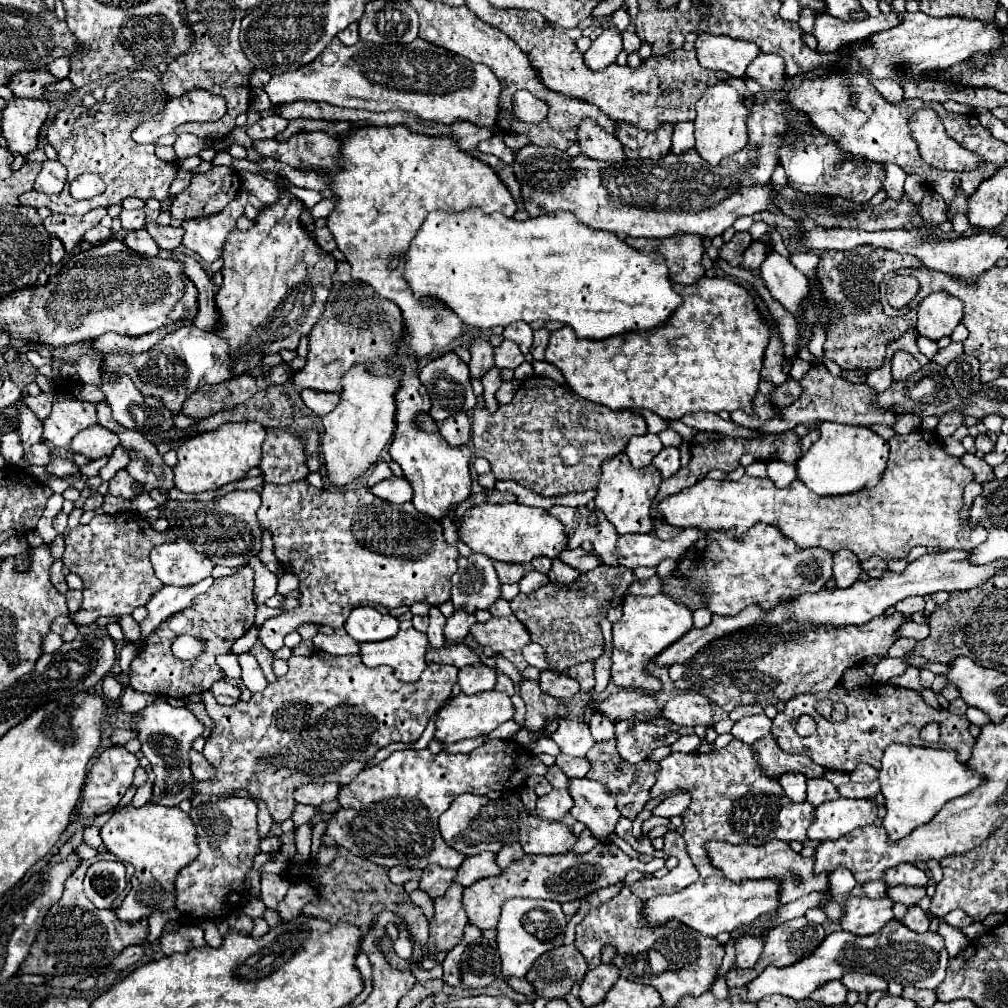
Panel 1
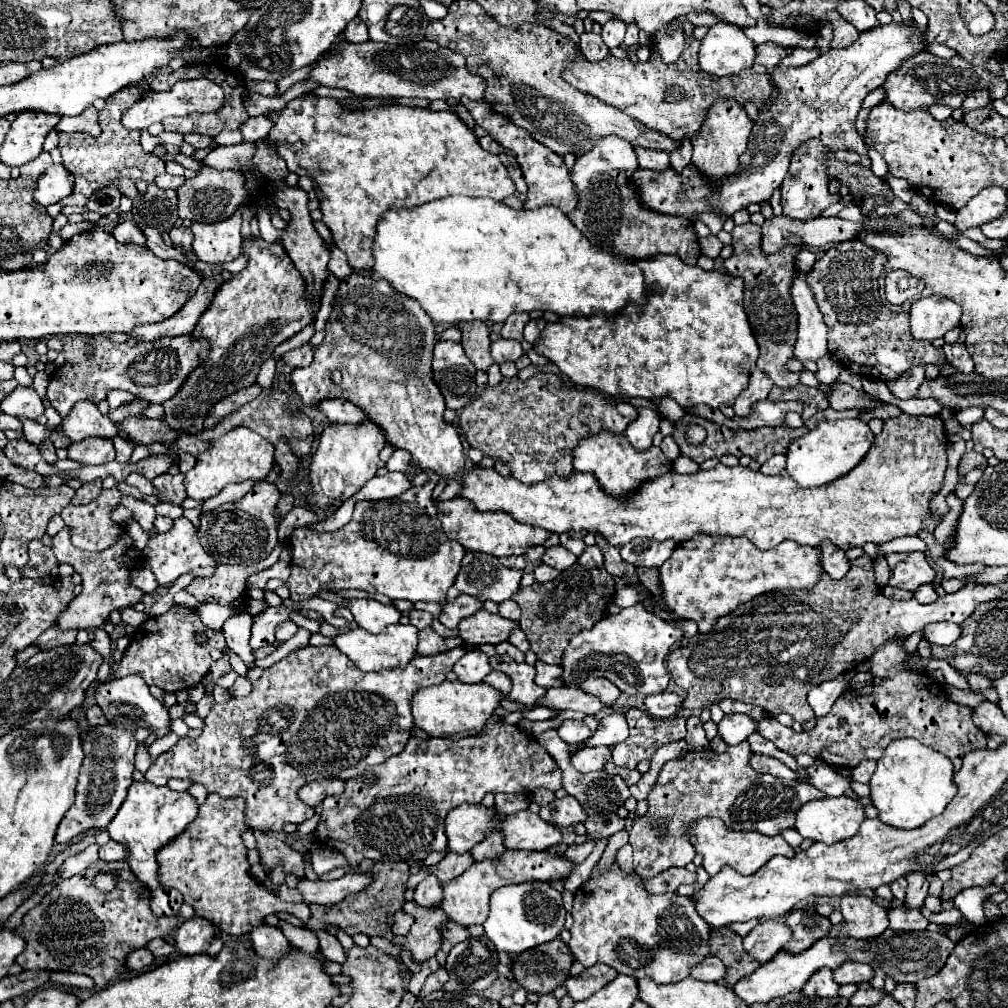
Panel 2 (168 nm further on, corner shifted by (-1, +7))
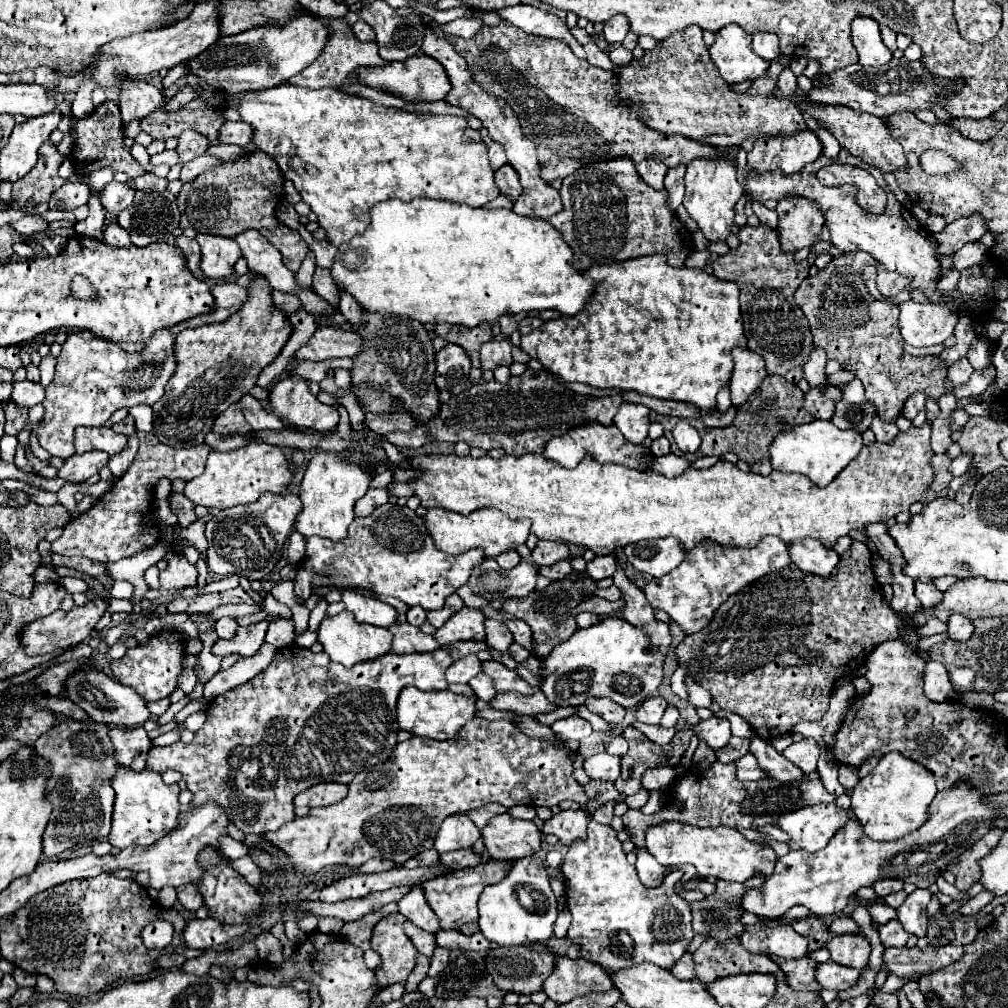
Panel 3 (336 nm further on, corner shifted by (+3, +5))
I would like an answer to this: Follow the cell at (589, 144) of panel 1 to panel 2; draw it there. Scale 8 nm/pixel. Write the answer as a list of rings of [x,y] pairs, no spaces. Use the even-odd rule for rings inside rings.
[[[608,135],[602,137],[592,151],[582,153],[572,167],[572,181],[580,193],[580,205],[568,217],[594,241],[602,245],[606,251],[614,251],[620,255],[628,255],[630,259],[650,259],[660,253],[676,255],[688,263],[696,265],[700,257],[698,237],[694,233],[694,225],[684,217],[666,217],[648,213],[638,205],[638,197],[634,197],[634,187],[628,183],[630,173],[638,167],[634,147],[620,137]]]

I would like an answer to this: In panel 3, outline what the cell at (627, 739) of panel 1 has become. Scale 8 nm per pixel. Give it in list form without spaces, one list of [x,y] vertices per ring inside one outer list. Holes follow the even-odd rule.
[[[634,727],[624,729],[624,739],[630,743],[628,753],[622,757],[622,779],[642,779],[644,771],[652,767],[662,765],[676,765],[682,757],[682,753],[688,749],[688,743],[692,739],[692,731],[680,731],[674,735],[670,745],[656,745],[646,739],[644,733],[640,733]]]

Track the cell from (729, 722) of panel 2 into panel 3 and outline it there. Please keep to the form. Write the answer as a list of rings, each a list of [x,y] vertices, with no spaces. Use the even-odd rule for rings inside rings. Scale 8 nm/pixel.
[[[710,717],[706,721],[698,721],[694,727],[692,727],[694,735],[704,741],[708,747],[712,747],[714,751],[722,749],[728,739],[730,739],[730,723],[726,719],[716,719],[716,717]]]

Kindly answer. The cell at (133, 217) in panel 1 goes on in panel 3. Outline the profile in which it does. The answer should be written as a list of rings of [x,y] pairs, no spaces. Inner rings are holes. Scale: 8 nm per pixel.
[[[112,181],[100,191],[100,203],[110,215],[120,215],[134,199],[134,189],[128,183]]]

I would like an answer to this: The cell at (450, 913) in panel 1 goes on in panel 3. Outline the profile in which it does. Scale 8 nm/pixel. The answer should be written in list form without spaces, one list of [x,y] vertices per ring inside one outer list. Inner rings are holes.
[[[394,913],[380,919],[372,933],[372,949],[380,955],[380,965],[374,969],[376,987],[386,989],[392,983],[404,983],[416,963],[416,949],[402,929],[404,917]]]

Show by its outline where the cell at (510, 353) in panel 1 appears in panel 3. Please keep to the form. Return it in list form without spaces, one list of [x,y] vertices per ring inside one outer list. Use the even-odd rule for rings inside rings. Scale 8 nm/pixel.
[[[492,339],[480,347],[480,369],[496,371],[500,365],[512,365],[508,339]]]

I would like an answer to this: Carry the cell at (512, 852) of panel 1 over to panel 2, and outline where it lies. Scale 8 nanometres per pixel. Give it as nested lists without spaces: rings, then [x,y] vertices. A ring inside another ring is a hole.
[[[498,831],[498,833],[492,833],[492,837],[486,837],[486,841],[482,841],[482,845],[476,845],[470,853],[474,861],[484,861],[484,859],[500,857],[504,851],[506,851],[504,835]]]

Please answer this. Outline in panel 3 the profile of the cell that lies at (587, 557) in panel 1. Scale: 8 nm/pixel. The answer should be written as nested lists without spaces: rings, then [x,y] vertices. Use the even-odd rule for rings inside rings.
[[[600,555],[600,557],[594,557],[588,563],[588,569],[586,569],[586,573],[594,581],[604,579],[604,577],[612,577],[614,571],[616,571],[616,555]]]

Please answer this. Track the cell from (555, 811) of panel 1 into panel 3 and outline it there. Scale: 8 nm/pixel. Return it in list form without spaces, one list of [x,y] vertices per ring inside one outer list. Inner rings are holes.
[[[582,809],[578,811],[560,811],[544,825],[544,835],[556,835],[562,845],[570,845],[576,839],[586,841],[588,817]]]

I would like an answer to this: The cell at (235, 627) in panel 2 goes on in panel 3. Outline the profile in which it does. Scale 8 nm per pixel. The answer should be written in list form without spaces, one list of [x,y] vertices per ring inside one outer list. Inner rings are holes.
[[[222,617],[216,621],[216,631],[222,639],[232,639],[236,635],[236,629],[238,629],[238,623],[232,619],[232,617]]]

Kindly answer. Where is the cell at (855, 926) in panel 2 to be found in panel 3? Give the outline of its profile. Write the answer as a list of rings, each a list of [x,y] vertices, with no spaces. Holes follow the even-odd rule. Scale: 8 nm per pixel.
[[[834,935],[826,949],[830,951],[830,959],[838,965],[864,969],[870,957],[870,943],[860,935]]]

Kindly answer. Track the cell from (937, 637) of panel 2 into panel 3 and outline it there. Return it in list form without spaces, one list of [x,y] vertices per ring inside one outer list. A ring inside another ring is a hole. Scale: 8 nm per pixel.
[[[954,613],[954,615],[948,619],[946,625],[948,625],[948,637],[954,639],[954,641],[960,641],[960,643],[968,641],[968,639],[972,637],[972,633],[974,633],[972,621],[966,619],[964,615],[958,615],[958,613]]]

